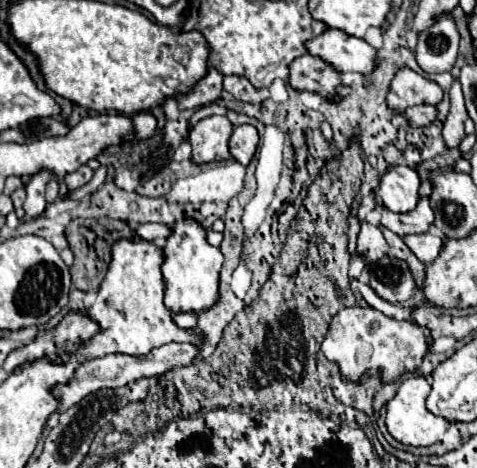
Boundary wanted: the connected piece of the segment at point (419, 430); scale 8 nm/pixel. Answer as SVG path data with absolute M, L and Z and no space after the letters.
M413 375L413 377L407 377L401 381L395 397L391 401L387 401L387 415L385 415L385 423L387 423L387 429L389 433L403 445L433 445L439 441L439 437L445 433L445 429L449 427L449 421L443 419L443 417L437 417L433 415L427 407L425 407L425 401L427 401L427 395L431 391L431 385L427 383L427 379L423 375Z

